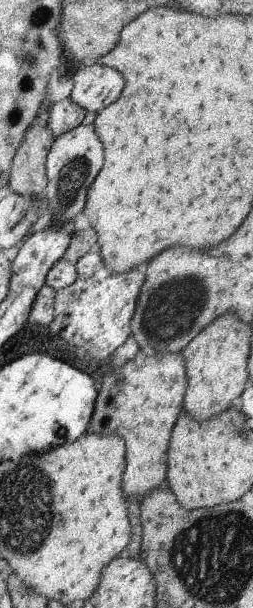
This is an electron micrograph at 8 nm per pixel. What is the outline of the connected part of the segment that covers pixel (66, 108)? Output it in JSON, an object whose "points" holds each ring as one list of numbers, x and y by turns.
{"points":[[72,96,54,103,51,108,49,124,58,139,62,134,76,129,87,118,87,109]]}

